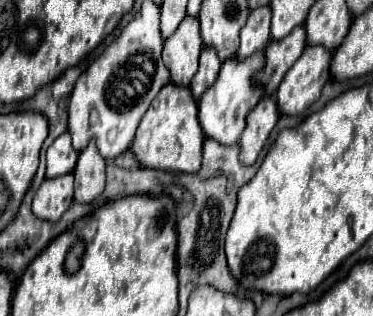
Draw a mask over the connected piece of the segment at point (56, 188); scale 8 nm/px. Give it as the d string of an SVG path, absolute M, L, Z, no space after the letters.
M72 173L56 177L56 179L44 179L44 183L40 185L40 189L32 201L34 215L38 219L58 221L74 201L72 183L74 183Z

